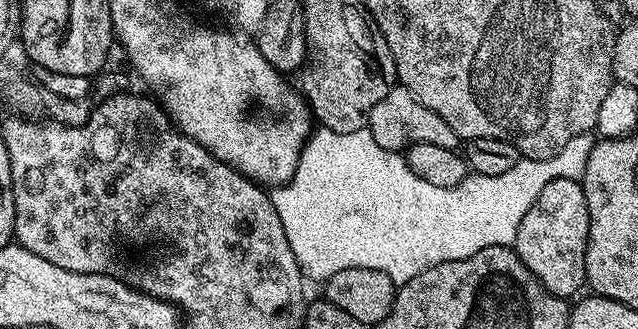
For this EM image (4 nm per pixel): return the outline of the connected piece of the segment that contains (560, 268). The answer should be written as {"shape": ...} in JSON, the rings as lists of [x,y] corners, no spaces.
{"shape":[[[556,179],[551,185],[543,185],[543,193],[535,197],[535,205],[527,209],[515,250],[517,256],[531,269],[531,273],[551,293],[573,297],[585,282],[585,254],[589,240],[589,214],[587,197],[580,182],[575,179]]]}

